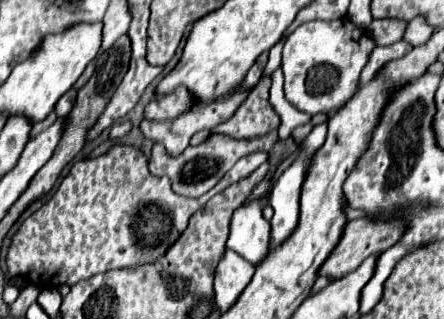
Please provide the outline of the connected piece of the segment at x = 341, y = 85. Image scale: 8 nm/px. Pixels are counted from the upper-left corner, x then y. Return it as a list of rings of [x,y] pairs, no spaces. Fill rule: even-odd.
[[[348,18],[332,22],[308,22],[298,26],[286,40],[282,50],[284,94],[298,110],[316,116],[342,110],[358,92],[362,68],[366,66],[374,40],[362,28],[356,28]]]

